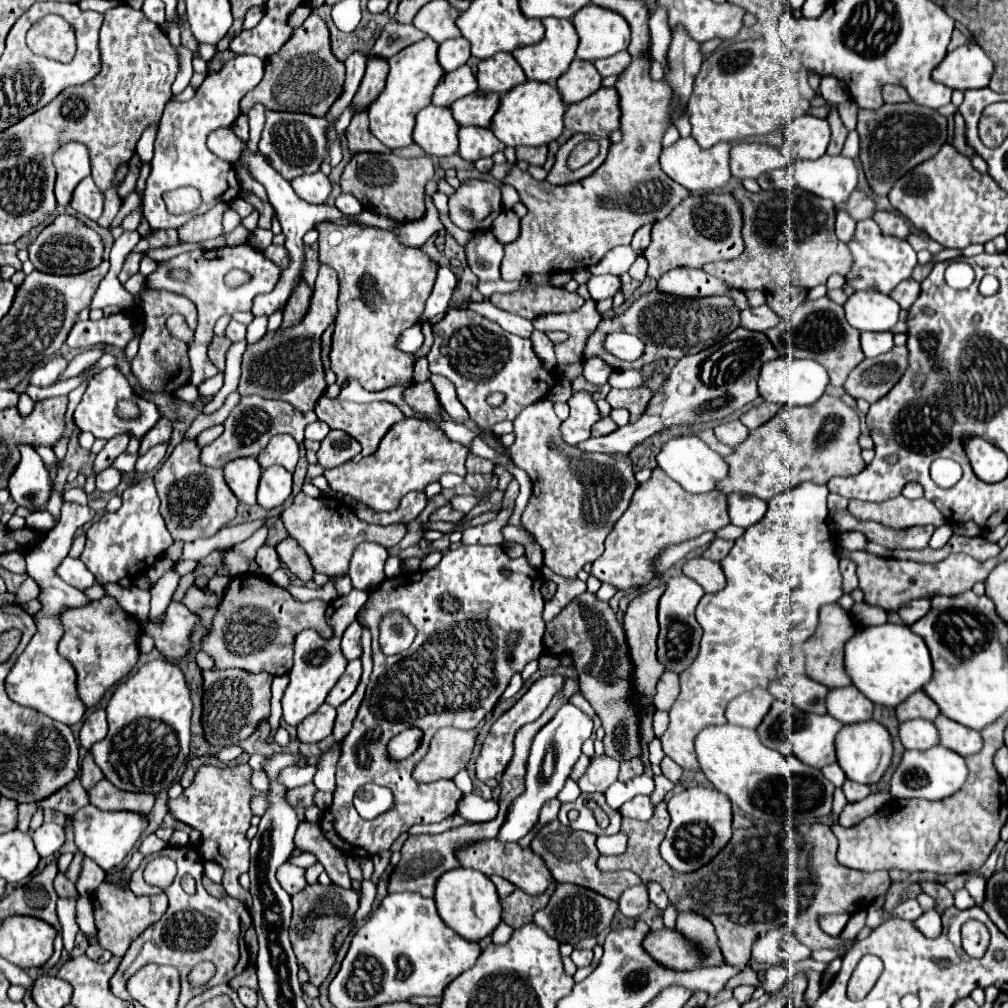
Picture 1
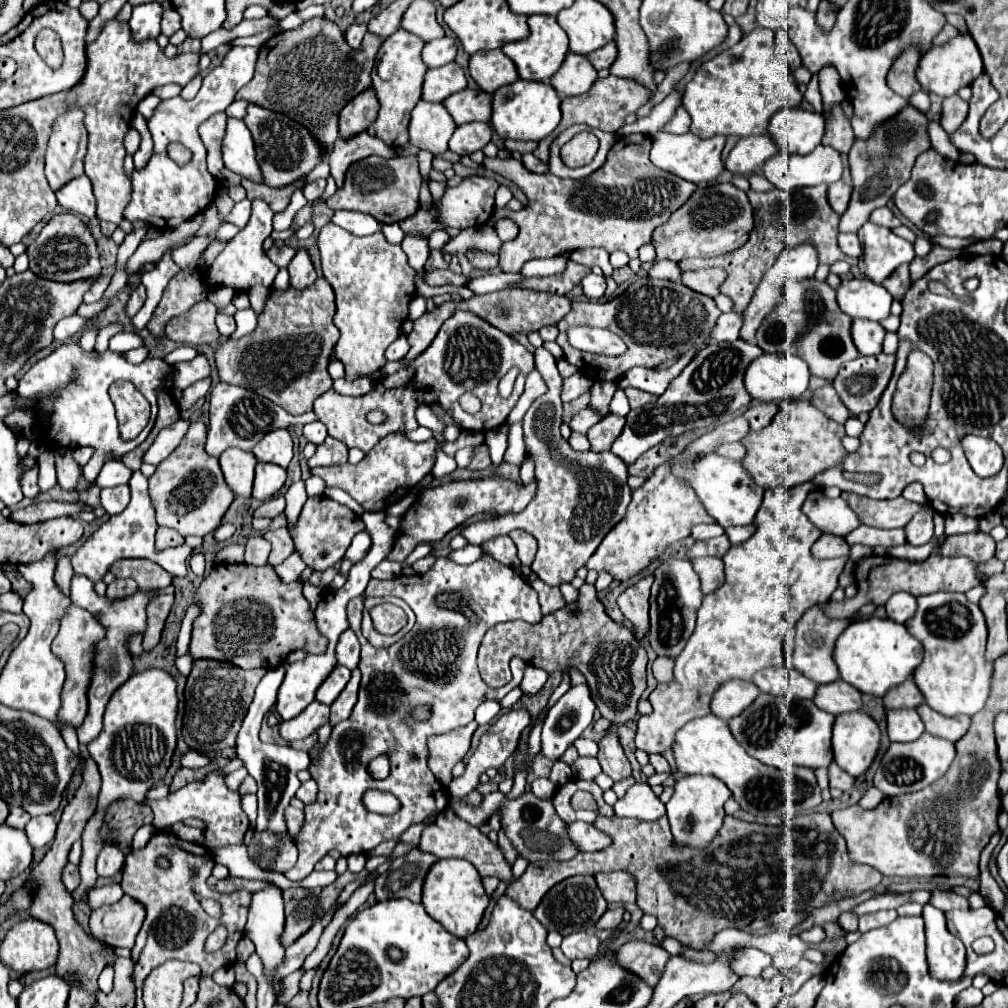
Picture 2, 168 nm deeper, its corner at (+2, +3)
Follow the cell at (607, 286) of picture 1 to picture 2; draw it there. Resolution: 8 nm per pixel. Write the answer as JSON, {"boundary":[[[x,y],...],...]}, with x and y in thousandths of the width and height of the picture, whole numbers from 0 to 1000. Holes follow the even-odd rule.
{"boundary":[[[583,272],[581,276],[577,276],[577,290],[581,296],[587,296],[587,298],[593,298],[599,294],[599,288],[601,288],[601,280],[599,280],[599,274],[591,274],[591,272]]]}

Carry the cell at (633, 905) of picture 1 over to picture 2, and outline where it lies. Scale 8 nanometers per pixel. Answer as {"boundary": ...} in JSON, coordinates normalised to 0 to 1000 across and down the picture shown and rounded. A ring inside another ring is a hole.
{"boundary":[[[611,901],[611,903],[601,903],[597,907],[597,911],[591,915],[591,923],[605,923],[605,921],[611,921],[615,915],[617,915],[617,907],[619,907],[619,901]]]}

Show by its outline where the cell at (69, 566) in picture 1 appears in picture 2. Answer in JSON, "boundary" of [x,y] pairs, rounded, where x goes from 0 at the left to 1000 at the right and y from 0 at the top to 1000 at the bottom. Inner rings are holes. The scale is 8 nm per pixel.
{"boundary":[[[77,571],[71,573],[71,581],[69,581],[71,597],[75,601],[87,605],[105,623],[105,631],[93,639],[93,667],[89,671],[89,681],[87,681],[87,687],[85,687],[87,708],[85,708],[83,718],[77,722],[79,738],[87,738],[99,728],[103,702],[105,702],[111,687],[131,671],[133,659],[131,659],[131,649],[127,645],[127,635],[133,629],[143,629],[145,627],[145,601],[147,601],[147,595],[149,595],[151,587],[157,587],[157,585],[137,583],[131,591],[113,595],[113,593],[107,593],[107,591],[97,591],[91,581],[93,579],[87,573],[77,573]]]}

